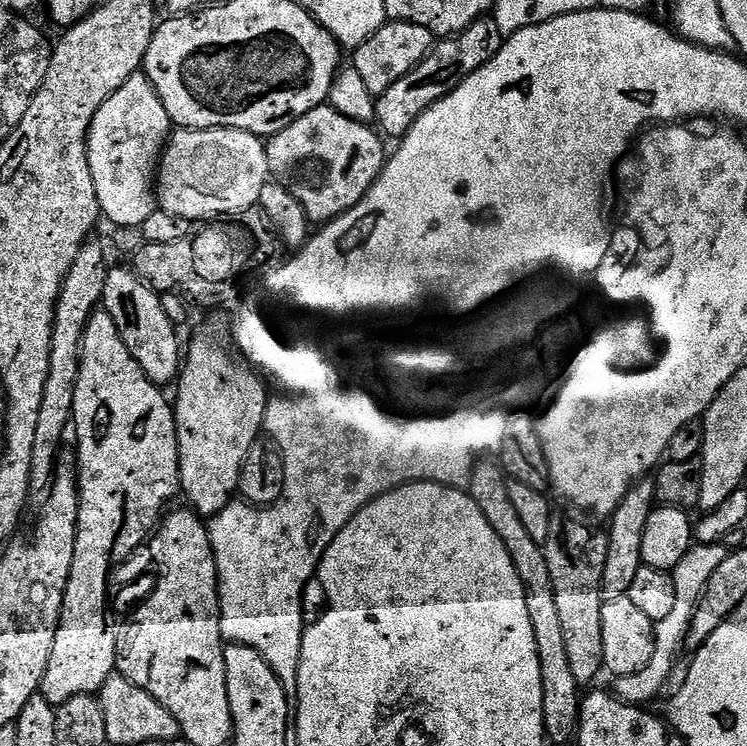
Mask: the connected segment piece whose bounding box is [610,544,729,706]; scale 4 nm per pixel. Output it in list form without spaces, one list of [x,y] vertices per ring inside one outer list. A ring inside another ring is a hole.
[[[696,544],[678,566],[672,569],[674,578],[675,605],[667,618],[655,621],[656,641],[654,642],[654,654],[650,654],[650,662],[638,674],[629,676],[617,676],[611,682],[611,691],[622,702],[635,704],[637,706],[648,706],[648,703],[663,690],[668,684],[668,679],[672,676],[672,671],[676,668],[676,659],[680,656],[680,651],[685,651],[688,642],[688,631],[692,625],[692,619],[696,613],[696,607],[700,605],[700,600],[704,597],[704,591],[708,589],[710,578],[714,570],[726,562],[729,550],[723,544]]]

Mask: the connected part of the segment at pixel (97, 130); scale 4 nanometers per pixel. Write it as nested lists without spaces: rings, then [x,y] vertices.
[[[143,71],[136,72],[130,77],[122,87],[120,87],[113,96],[101,106],[98,114],[94,114],[94,122],[88,127],[88,157],[90,158],[90,174],[94,174],[94,190],[98,190],[98,202],[100,203],[100,211],[105,221],[109,225],[117,228],[141,228],[146,222],[146,218],[150,218],[152,212],[157,211],[158,197],[156,194],[156,173],[158,171],[158,157],[163,153],[164,145],[168,143],[170,133],[173,131],[174,125],[172,119],[166,114],[166,106],[162,106],[162,98],[158,98],[158,94],[154,90],[154,86],[148,81]]]

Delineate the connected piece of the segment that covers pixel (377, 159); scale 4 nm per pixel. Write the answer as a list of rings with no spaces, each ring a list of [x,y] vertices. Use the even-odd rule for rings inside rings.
[[[321,106],[267,141],[268,171],[273,181],[287,186],[302,202],[309,221],[327,222],[354,207],[380,177],[386,163],[383,142],[375,127]]]

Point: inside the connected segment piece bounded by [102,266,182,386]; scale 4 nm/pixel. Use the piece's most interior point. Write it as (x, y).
(136, 308)

